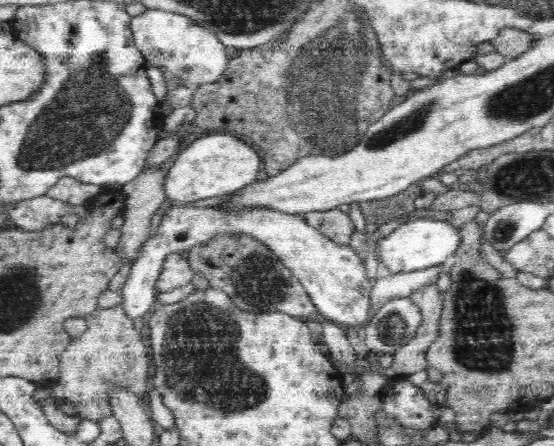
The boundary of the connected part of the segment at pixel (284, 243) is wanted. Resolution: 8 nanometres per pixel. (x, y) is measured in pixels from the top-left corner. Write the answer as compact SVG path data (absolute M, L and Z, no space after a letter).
M185 203L177 206L169 206L166 215L162 218L162 223L158 226L158 233L147 238L147 242L141 246L139 254L130 266L130 273L122 288L121 308L131 320L139 320L145 314L153 311L156 306L155 284L163 270L165 259L173 253L186 253L191 247L201 243L208 243L217 235L249 235L260 243L267 245L281 259L281 262L295 275L297 280L304 286L306 293L316 306L316 310L325 319L345 325L355 327L360 322L368 320L370 312L370 294L372 280L369 280L365 273L365 267L358 254L353 248L347 245L340 245L327 238L322 232L313 228L302 215L287 214L270 208L220 208L218 207L185 207Z

